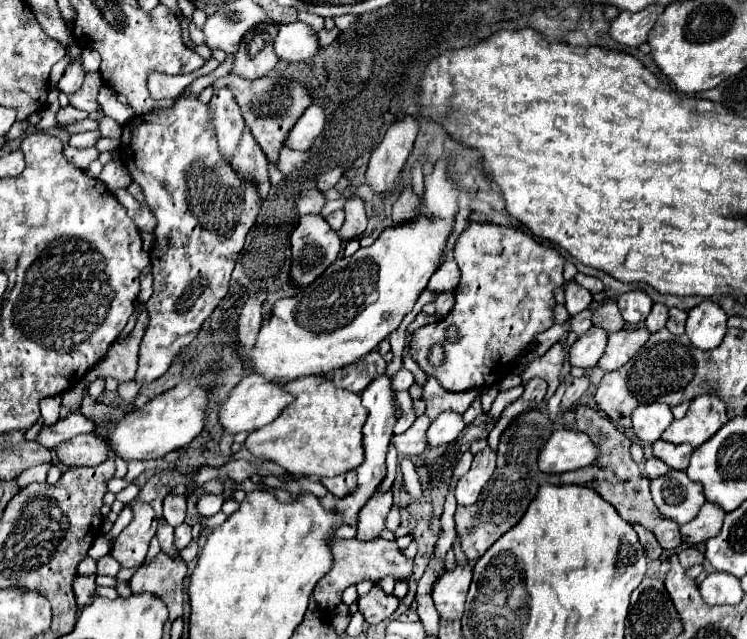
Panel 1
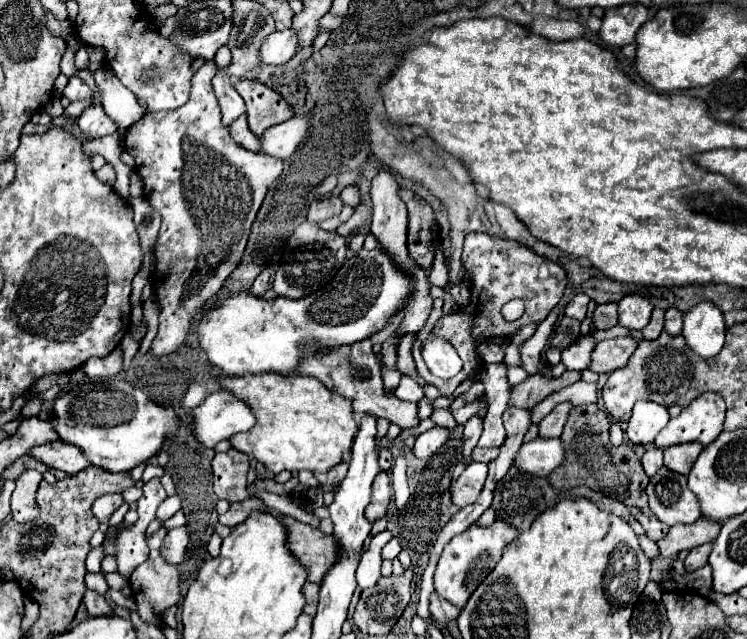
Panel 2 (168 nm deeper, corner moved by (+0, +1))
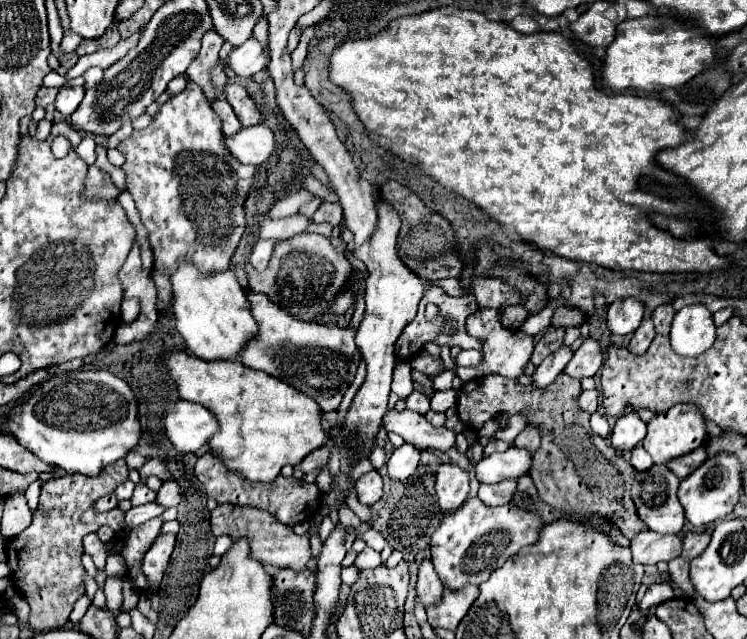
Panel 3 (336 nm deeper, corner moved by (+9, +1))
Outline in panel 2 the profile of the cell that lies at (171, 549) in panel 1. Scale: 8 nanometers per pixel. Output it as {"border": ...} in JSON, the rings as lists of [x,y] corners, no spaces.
{"border":[[[169,496],[163,500],[163,504],[159,506],[157,510],[157,518],[163,522],[163,520],[169,520],[177,510],[181,510],[181,500],[179,496]]]}

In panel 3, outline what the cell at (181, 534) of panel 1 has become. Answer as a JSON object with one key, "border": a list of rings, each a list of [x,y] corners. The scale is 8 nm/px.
{"border":[[[160,534],[154,540],[152,548],[146,552],[142,570],[144,570],[144,574],[146,574],[146,578],[150,582],[158,584],[162,580],[162,574],[164,574],[164,570],[168,566],[172,550],[174,550],[174,540],[176,540],[174,534]]]}

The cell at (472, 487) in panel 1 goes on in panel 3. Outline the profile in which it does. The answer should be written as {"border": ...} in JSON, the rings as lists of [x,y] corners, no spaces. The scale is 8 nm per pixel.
{"border":[[[442,464],[436,472],[436,494],[440,500],[440,508],[450,512],[460,508],[468,496],[470,478],[468,472],[456,464]]]}

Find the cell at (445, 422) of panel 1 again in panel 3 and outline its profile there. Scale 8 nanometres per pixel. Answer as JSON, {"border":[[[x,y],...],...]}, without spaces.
{"border":[[[402,444],[400,448],[394,450],[394,454],[388,460],[388,476],[396,480],[406,480],[408,476],[414,474],[418,460],[420,460],[420,450],[414,448],[414,444]]]}

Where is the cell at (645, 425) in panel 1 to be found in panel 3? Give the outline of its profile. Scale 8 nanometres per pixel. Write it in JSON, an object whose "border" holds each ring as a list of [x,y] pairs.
{"border":[[[630,412],[616,420],[610,434],[610,444],[616,450],[632,450],[644,440],[644,436],[646,436],[646,422],[640,420],[636,412]]]}

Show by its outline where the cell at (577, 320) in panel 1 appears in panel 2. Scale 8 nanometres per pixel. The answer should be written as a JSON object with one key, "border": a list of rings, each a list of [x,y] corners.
{"border":[[[563,316],[553,332],[553,338],[551,338],[551,348],[567,348],[569,344],[573,344],[575,340],[579,338],[579,322],[577,320],[571,320],[569,316]]]}

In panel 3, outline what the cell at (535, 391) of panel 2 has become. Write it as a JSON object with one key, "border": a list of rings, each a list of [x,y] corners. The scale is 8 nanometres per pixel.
{"border":[[[564,372],[546,388],[538,388],[532,384],[524,386],[516,378],[490,374],[462,384],[462,388],[458,390],[456,410],[464,426],[476,432],[484,426],[486,420],[496,418],[502,412],[526,412],[528,422],[536,424],[542,430],[542,444],[534,454],[534,466],[530,472],[538,488],[538,496],[546,504],[562,512],[604,516],[612,520],[626,538],[632,540],[634,536],[638,536],[638,532],[646,530],[646,524],[642,524],[630,498],[636,470],[616,448],[612,448],[604,438],[592,432],[590,412],[584,412],[576,404],[576,396],[580,394],[580,390],[580,382],[572,376],[566,376]]]}

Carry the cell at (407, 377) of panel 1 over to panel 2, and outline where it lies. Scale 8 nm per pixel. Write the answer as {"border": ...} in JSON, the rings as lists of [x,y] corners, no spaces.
{"border":[[[401,376],[401,384],[399,384],[399,388],[395,390],[395,396],[397,396],[399,400],[419,402],[425,394],[423,394],[423,388],[415,382],[415,378],[411,378],[411,376]]]}

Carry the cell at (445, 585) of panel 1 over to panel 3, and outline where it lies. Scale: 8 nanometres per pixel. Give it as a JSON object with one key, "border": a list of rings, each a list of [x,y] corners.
{"border":[[[468,498],[454,514],[446,516],[432,536],[432,564],[444,588],[464,588],[466,584],[482,584],[494,568],[502,566],[522,546],[534,544],[542,522],[538,516],[514,508],[488,508],[478,498]]]}

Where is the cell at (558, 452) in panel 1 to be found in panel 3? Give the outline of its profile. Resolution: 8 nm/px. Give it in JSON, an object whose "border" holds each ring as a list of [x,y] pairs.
{"border":[[[510,446],[504,452],[490,454],[476,464],[476,476],[484,484],[526,476],[532,468],[532,454],[526,448]]]}

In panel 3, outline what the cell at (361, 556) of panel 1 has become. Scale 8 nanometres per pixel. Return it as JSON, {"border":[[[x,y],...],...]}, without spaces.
{"border":[[[218,504],[210,512],[210,528],[214,536],[220,536],[220,534],[228,534],[230,538],[246,536],[250,542],[252,556],[262,564],[270,564],[276,568],[290,568],[294,572],[308,570],[308,560],[312,558],[308,536],[294,534],[292,526],[286,526],[280,520],[274,520],[274,516],[270,516],[270,512],[266,510],[258,510],[252,506],[236,506],[236,504]]]}

